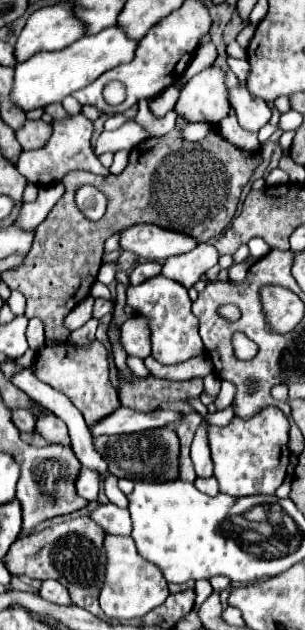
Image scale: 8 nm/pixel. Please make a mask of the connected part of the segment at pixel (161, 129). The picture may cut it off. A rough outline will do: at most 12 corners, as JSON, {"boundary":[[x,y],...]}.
{"boundary":[[147,101],[139,103],[135,123],[149,137],[161,137],[176,126],[175,112],[155,117]]}

